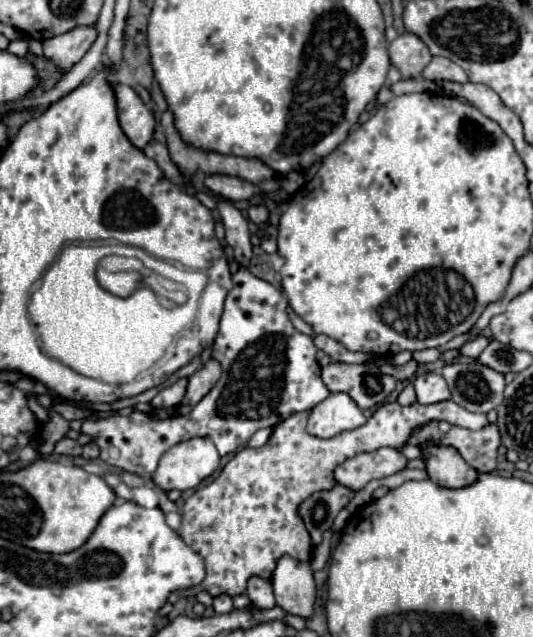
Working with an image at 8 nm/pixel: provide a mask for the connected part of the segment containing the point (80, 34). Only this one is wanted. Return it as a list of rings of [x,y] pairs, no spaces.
[[[96,24],[76,26],[74,30],[44,40],[44,56],[54,60],[62,72],[68,72],[94,44],[98,36]]]

